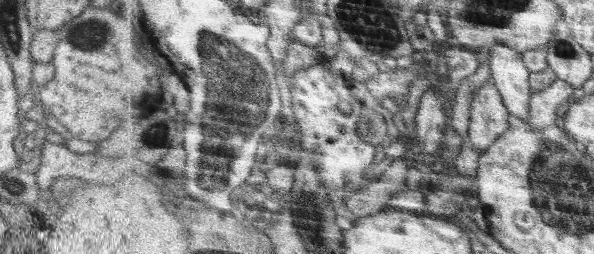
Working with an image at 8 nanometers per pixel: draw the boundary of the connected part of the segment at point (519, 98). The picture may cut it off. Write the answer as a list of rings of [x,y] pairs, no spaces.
[[[503,42],[487,52],[486,57],[510,113],[529,120],[533,100],[532,71],[523,60],[523,52]]]

